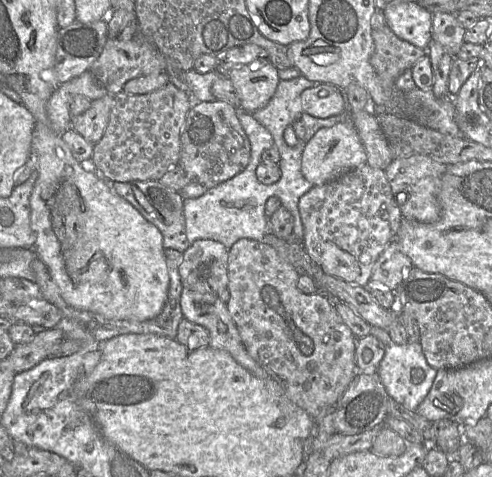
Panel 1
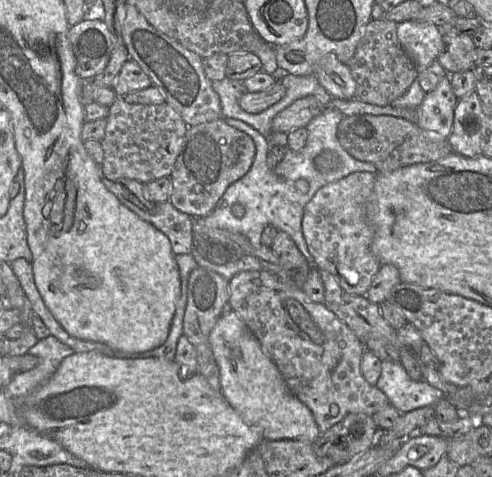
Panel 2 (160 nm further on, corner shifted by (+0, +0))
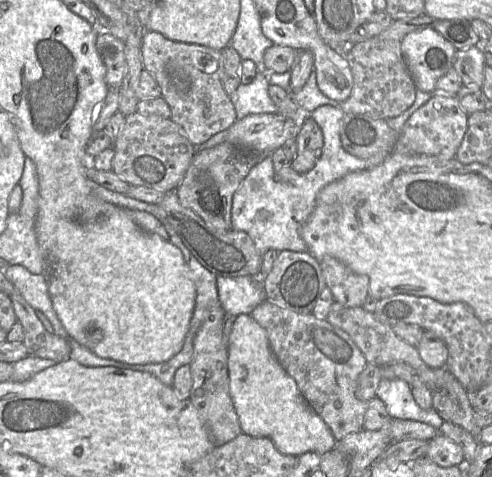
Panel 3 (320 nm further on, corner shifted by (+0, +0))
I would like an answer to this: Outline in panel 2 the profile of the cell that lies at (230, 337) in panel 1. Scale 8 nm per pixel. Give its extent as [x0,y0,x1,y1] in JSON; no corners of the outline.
[209,310,321,444]

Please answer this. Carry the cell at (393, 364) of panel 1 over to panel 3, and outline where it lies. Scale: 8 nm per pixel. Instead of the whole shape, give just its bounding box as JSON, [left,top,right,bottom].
[376,378,443,431]

